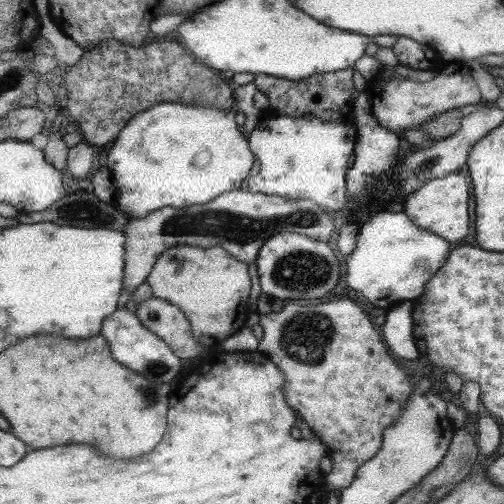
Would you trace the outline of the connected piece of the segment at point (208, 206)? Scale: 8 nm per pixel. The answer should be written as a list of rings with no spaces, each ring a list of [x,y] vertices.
[[[228,190],[205,204],[171,208],[146,213],[145,218],[129,219],[124,227],[126,248],[123,262],[122,289],[131,297],[133,290],[145,282],[155,260],[164,250],[177,245],[219,246],[239,262],[254,263],[259,249],[269,237],[279,232],[307,235],[319,242],[329,240],[333,219],[329,211],[307,199],[290,199],[258,192]]]

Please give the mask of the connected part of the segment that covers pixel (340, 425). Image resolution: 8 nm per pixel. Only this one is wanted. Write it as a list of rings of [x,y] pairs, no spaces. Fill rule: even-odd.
[[[335,300],[325,302],[324,304],[317,304],[317,306],[297,306],[297,304],[285,304],[279,312],[271,311],[270,313],[260,315],[257,323],[262,329],[262,338],[258,341],[257,349],[263,352],[271,362],[279,364],[279,370],[283,374],[287,374],[287,402],[291,402],[291,406],[295,406],[295,412],[307,422],[307,426],[311,430],[315,430],[317,438],[323,438],[321,442],[325,442],[327,446],[327,456],[332,460],[331,472],[328,472],[322,477],[321,488],[325,491],[331,491],[335,488],[346,489],[350,482],[354,480],[358,468],[370,460],[374,454],[378,453],[380,446],[382,446],[382,433],[390,424],[394,424],[402,414],[406,402],[410,400],[411,383],[409,376],[405,376],[387,356],[387,350],[381,342],[381,336],[373,330],[369,318],[363,314],[363,310],[359,306],[355,306],[351,300]]]

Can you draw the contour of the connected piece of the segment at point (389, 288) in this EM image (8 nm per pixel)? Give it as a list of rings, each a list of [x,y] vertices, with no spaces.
[[[382,210],[369,217],[358,230],[354,253],[346,256],[347,286],[363,294],[373,306],[387,308],[404,300],[412,301],[423,294],[425,282],[447,260],[446,239],[411,220],[402,210]]]

